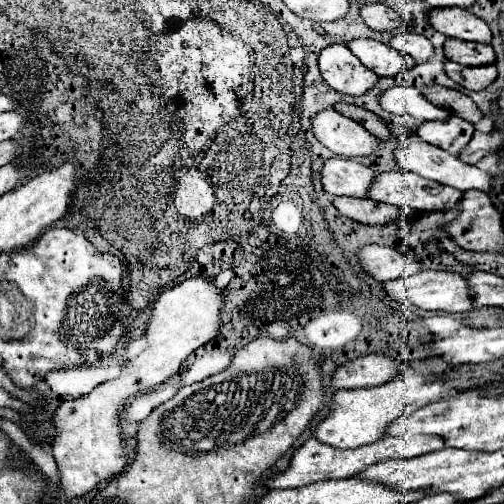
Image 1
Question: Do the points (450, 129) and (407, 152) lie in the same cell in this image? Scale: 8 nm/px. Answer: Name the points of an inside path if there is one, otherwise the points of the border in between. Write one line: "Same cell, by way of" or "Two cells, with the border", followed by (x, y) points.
Two cells, with the border (414, 135), (423, 139), (426, 143), (431, 143), (433, 146), (444, 149), (449, 154), (459, 156)

